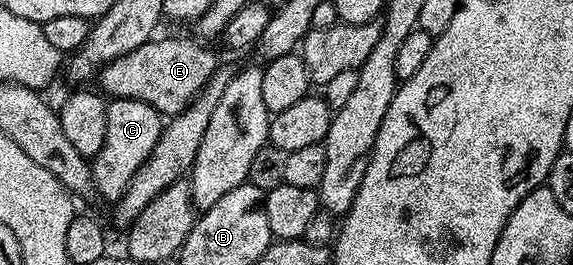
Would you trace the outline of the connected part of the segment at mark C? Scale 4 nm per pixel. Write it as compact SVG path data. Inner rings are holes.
M112 99L107 106L107 133L105 134L105 142L101 146L101 150L90 161L91 181L95 183L95 192L98 195L103 195L108 202L120 200L129 186L133 174L137 174L137 170L141 170L143 163L153 154L153 150L161 138L164 127L164 117L160 116L159 111L153 106L149 106L140 100Z

